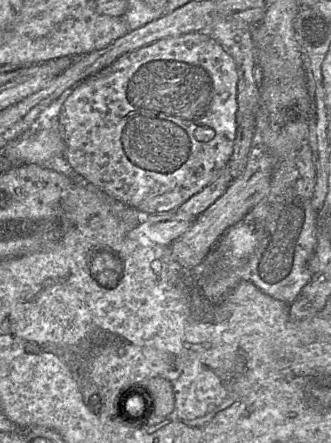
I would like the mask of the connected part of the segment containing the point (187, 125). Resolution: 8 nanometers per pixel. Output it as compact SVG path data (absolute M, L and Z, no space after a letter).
M208 29L161 39L125 53L100 72L77 84L72 89L68 99L61 105L59 123L66 148L64 162L59 164L68 169L76 178L93 185L144 216L173 212L190 197L210 184L228 163L237 133L237 84L238 72L234 59L222 49L209 34Z

